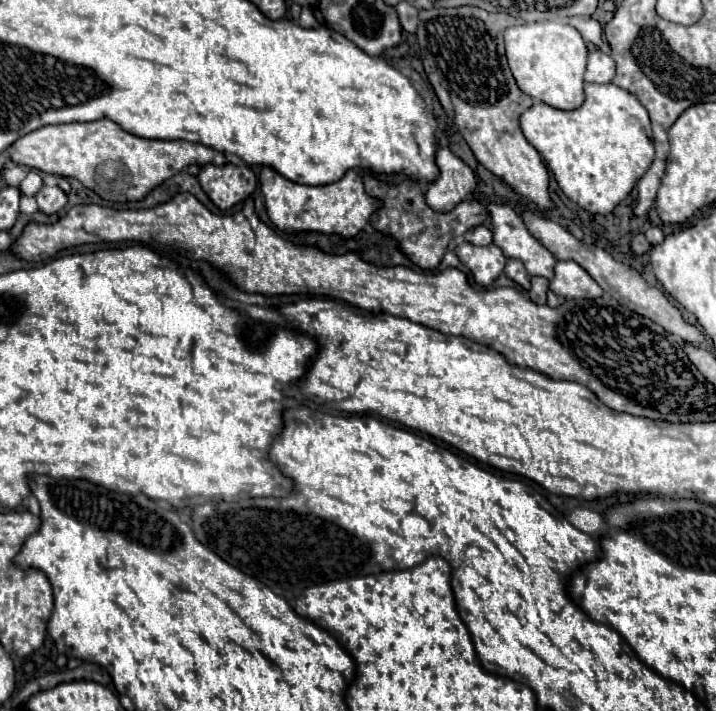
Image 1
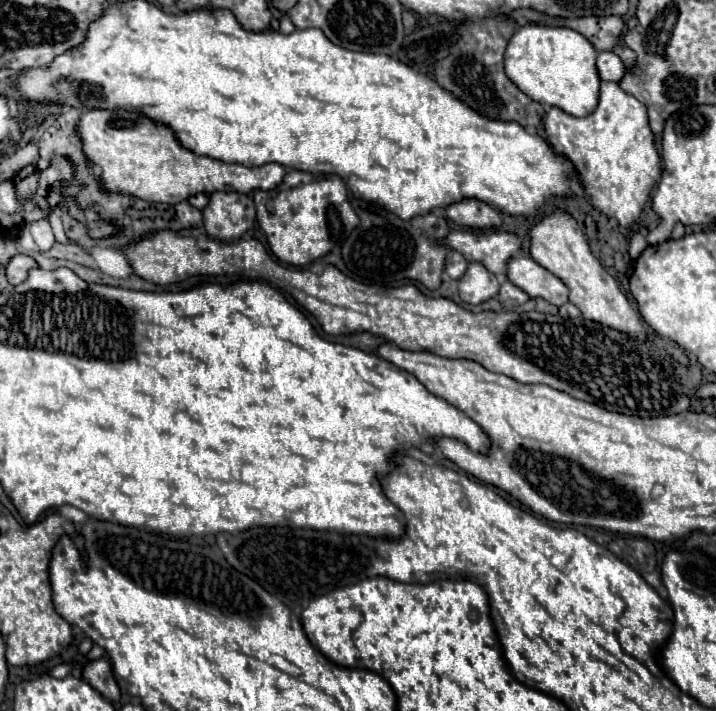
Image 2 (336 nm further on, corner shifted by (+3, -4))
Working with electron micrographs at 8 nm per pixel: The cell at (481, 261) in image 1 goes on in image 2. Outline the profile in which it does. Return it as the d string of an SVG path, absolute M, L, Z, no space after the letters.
M472 262L466 274L458 280L458 292L462 302L474 306L494 298L498 294L498 288L500 288L498 278L478 262Z

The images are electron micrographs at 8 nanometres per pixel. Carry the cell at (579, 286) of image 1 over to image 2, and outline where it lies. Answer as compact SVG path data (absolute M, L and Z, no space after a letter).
M512 256L512 260L508 260L506 276L514 286L524 290L532 298L544 298L554 306L568 302L566 284L528 256Z

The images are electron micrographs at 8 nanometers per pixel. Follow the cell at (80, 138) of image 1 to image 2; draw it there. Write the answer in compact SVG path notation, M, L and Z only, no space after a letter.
M90 110L82 114L78 134L84 142L88 160L102 168L102 182L110 192L124 192L148 202L178 204L194 194L212 192L240 192L250 194L254 190L272 190L284 180L286 168L282 164L264 166L240 166L198 156L184 148L172 128L154 122L152 118L128 112L128 110Z

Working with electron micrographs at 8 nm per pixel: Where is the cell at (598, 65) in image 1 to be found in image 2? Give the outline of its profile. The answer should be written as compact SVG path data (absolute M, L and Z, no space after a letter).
M600 52L598 54L598 72L600 72L602 80L620 82L626 68L624 68L622 60L614 52Z

